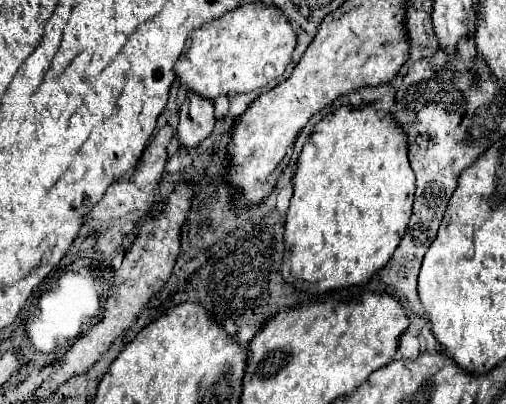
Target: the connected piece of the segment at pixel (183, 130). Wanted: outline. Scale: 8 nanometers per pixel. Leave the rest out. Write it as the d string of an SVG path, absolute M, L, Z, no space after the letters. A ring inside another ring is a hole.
M189 94L179 110L177 136L181 148L193 150L195 146L199 146L211 134L213 126L213 102L203 102L203 98L195 98L195 94Z

